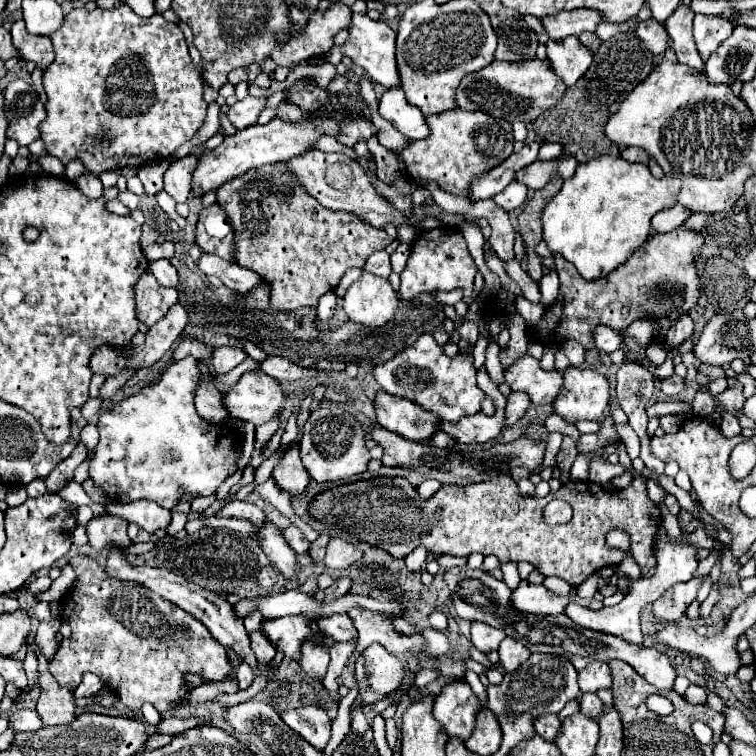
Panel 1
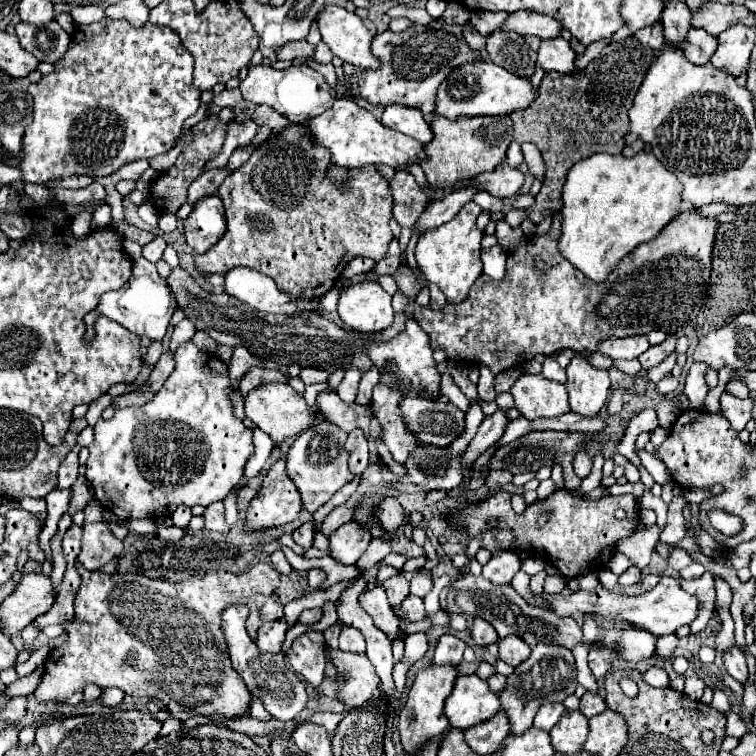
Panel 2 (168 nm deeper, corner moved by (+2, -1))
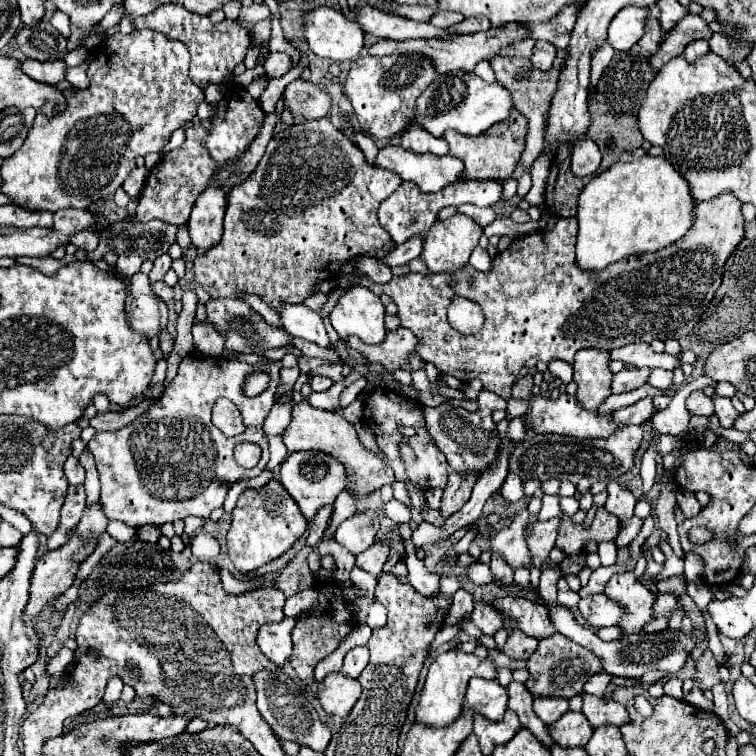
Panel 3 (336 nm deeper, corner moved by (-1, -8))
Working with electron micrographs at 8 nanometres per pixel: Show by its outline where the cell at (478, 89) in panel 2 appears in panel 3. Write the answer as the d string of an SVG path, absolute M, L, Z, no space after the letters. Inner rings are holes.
M456 71L442 73L432 81L432 85L428 85L428 89L416 101L416 119L412 123L424 127L436 137L442 137L446 129L454 129L464 135L478 135L494 123L510 117L512 109L512 93L504 85L500 85L498 81L488 83L480 79L476 73Z

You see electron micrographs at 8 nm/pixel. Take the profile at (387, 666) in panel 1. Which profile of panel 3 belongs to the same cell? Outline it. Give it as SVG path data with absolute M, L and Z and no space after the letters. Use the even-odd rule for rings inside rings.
M332 671L318 683L318 699L326 713L336 717L348 717L352 707L362 695L362 685L358 679L344 675L342 671Z

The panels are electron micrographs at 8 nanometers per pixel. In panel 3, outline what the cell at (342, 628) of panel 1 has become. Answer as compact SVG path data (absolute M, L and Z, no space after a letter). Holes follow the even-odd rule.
M354 647L346 653L342 671L348 677L360 677L360 673L364 671L366 665L368 665L368 647Z

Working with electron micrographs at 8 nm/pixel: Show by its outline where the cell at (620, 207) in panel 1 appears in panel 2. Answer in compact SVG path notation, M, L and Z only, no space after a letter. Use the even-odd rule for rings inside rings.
M639 152L631 158L623 154L593 154L573 166L567 174L567 182L563 186L563 234L559 240L561 254L587 278L593 282L607 280L607 274L615 270L621 258L625 258L633 248L643 242L649 242L661 234L661 230L679 214L681 206L681 184L679 180L651 154Z

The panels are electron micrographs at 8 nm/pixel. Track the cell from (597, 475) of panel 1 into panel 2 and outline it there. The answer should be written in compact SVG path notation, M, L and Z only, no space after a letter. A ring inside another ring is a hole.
M585 450L577 454L577 458L575 458L575 466L573 466L573 468L575 468L575 472L577 472L579 478L585 478L585 476L591 472L591 458L587 456Z

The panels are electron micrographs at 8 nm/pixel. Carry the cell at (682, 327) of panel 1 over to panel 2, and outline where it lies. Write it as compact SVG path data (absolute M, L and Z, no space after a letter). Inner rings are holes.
M671 334L671 336L667 336L667 340L665 340L663 344L653 346L653 348L649 348L647 352L643 352L641 358L639 358L641 368L643 368L643 370L651 370L653 366L661 364L669 354L675 352L675 340L677 340L677 336Z

